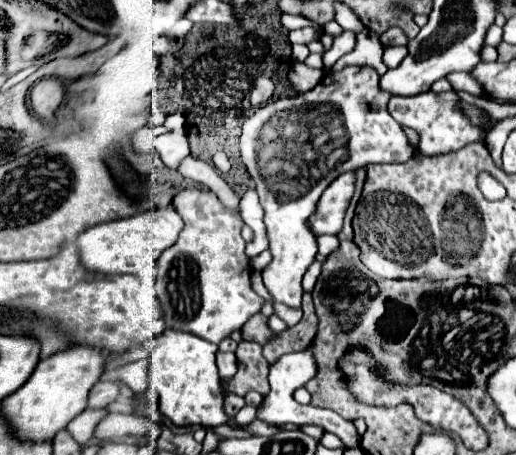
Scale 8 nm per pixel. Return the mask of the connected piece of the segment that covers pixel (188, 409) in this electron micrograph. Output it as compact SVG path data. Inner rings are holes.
M166 329L154 341L154 349L150 355L148 377L150 387L158 391L160 411L174 425L226 425L228 415L224 411L224 395L218 379L216 367L216 351L218 345L204 341L190 333L178 333Z

